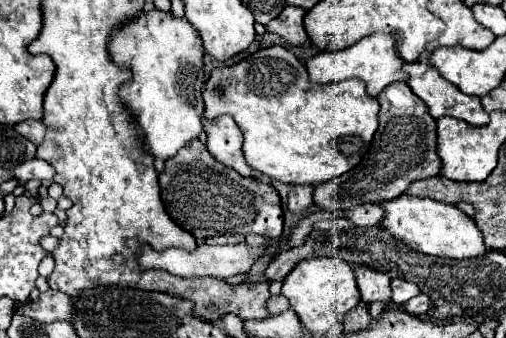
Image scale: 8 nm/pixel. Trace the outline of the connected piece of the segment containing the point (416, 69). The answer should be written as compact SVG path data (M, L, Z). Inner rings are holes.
M404 62L404 72L410 74L410 88L426 102L428 112L432 114L432 118L442 118L442 116L456 116L460 120L466 120L472 126L484 126L490 122L488 114L484 112L480 98L478 96L464 96L452 82L444 80L442 74L436 70L436 66L432 64L424 64L424 62Z

